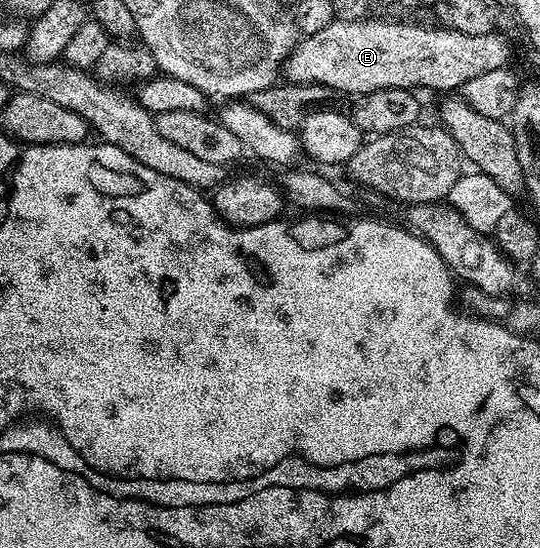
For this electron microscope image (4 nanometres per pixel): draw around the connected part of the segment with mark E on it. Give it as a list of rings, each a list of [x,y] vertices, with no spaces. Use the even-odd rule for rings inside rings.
[[[356,18],[353,22],[335,20],[319,32],[303,37],[292,50],[292,55],[284,63],[282,70],[285,75],[288,73],[286,78],[289,82],[318,84],[330,92],[341,90],[344,94],[363,96],[390,88],[415,91],[416,86],[425,86],[428,90],[456,92],[470,80],[474,80],[474,76],[482,76],[482,72],[494,72],[494,68],[509,65],[508,57],[512,54],[512,46],[500,32],[486,36],[466,36],[466,32],[443,29],[439,30],[436,26],[415,26],[412,22],[383,22],[380,18]]]

